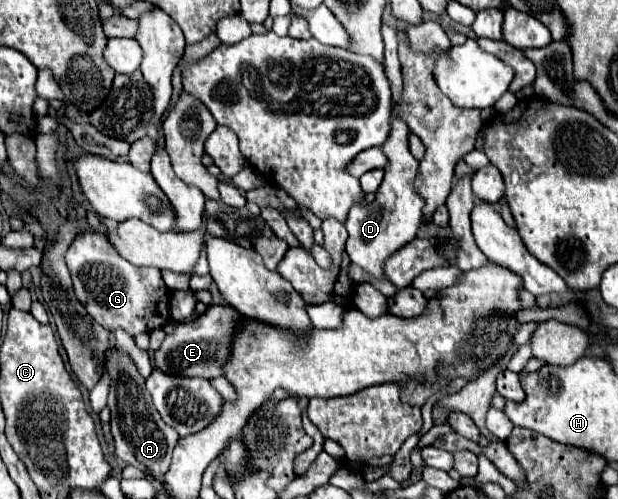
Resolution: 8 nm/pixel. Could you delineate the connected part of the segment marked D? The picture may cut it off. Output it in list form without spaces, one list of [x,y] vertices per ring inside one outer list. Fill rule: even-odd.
[[[388,24],[382,26],[382,36],[386,44],[386,76],[390,78],[390,90],[392,90],[392,112],[390,112],[390,138],[380,146],[380,150],[386,154],[386,168],[384,168],[384,180],[376,192],[376,200],[366,204],[366,206],[352,206],[348,220],[346,220],[346,230],[348,230],[348,242],[346,242],[346,254],[354,264],[364,268],[368,274],[374,278],[384,278],[382,276],[382,264],[386,258],[396,252],[398,248],[406,246],[410,240],[416,238],[420,226],[422,226],[422,208],[424,202],[418,196],[418,192],[412,188],[412,182],[418,174],[418,160],[410,154],[408,150],[408,136],[410,130],[402,118],[396,114],[396,106],[400,102],[400,92],[402,92],[402,74],[400,74],[400,60],[398,60],[398,36],[396,30],[390,28]]]

